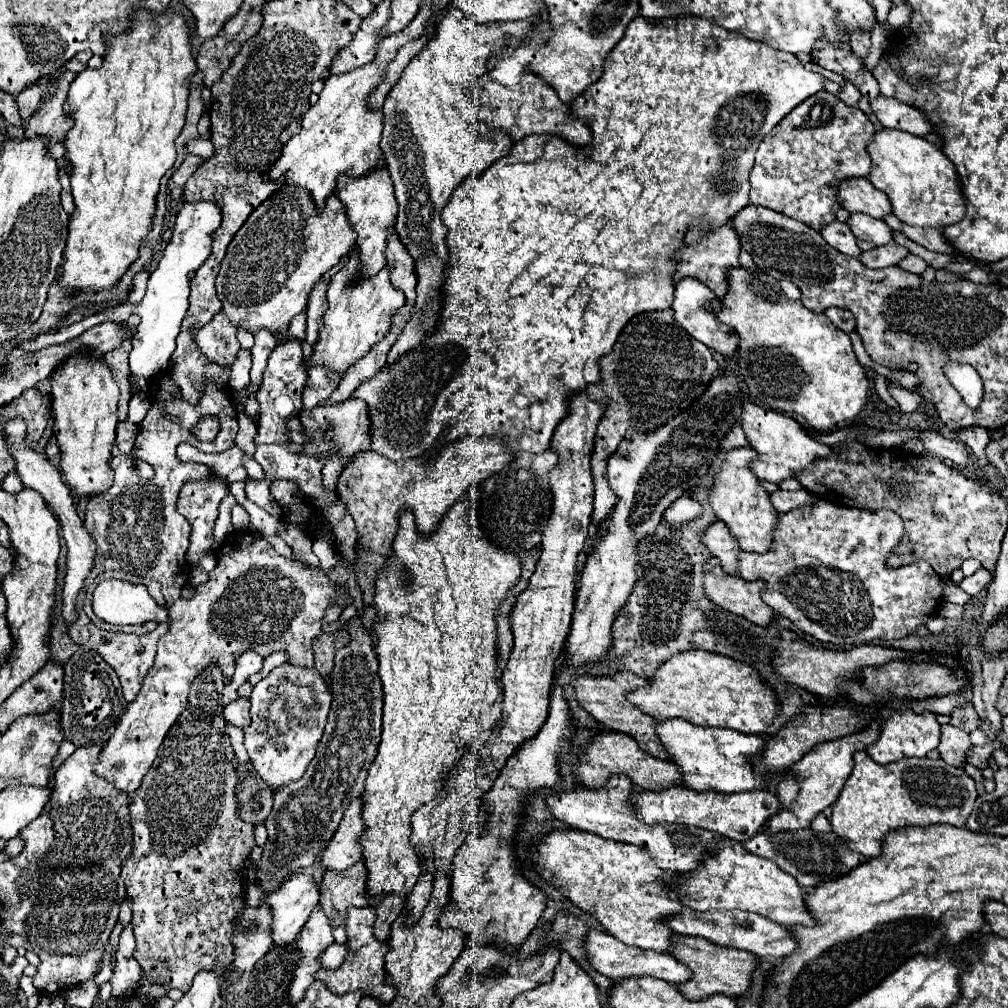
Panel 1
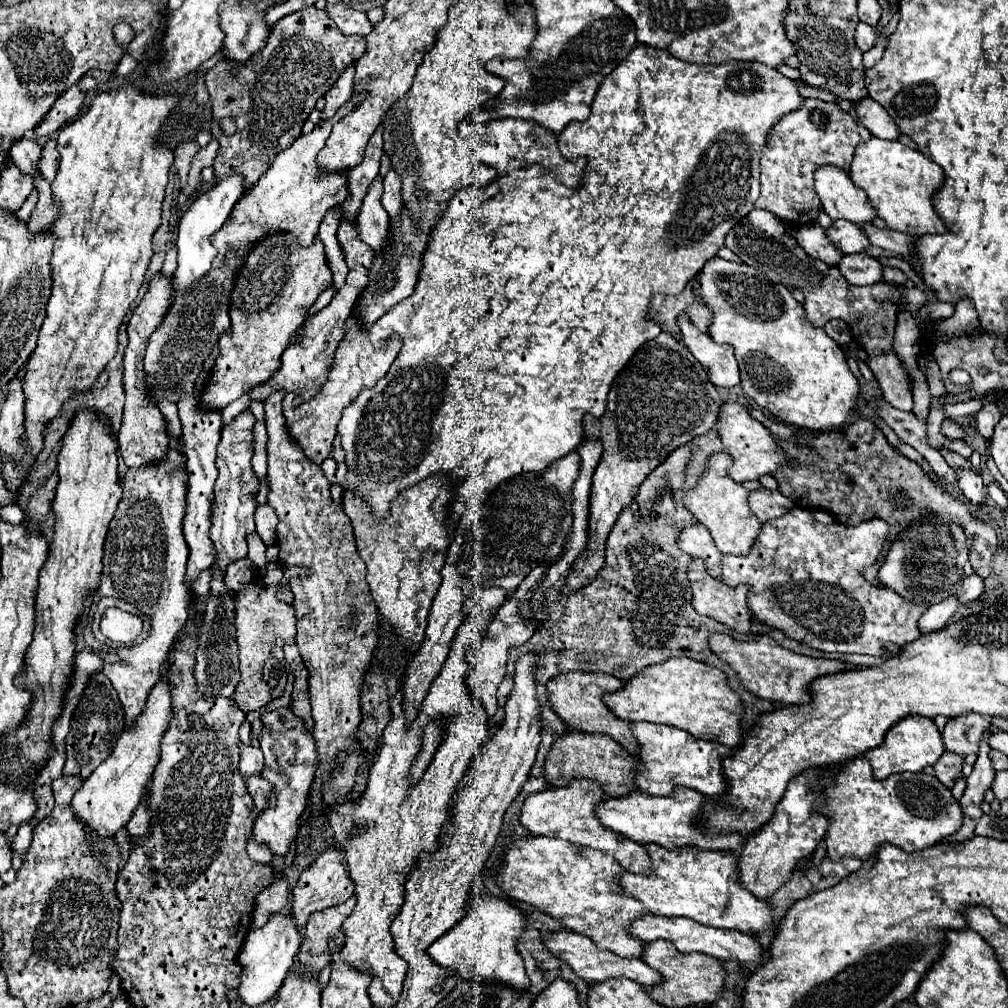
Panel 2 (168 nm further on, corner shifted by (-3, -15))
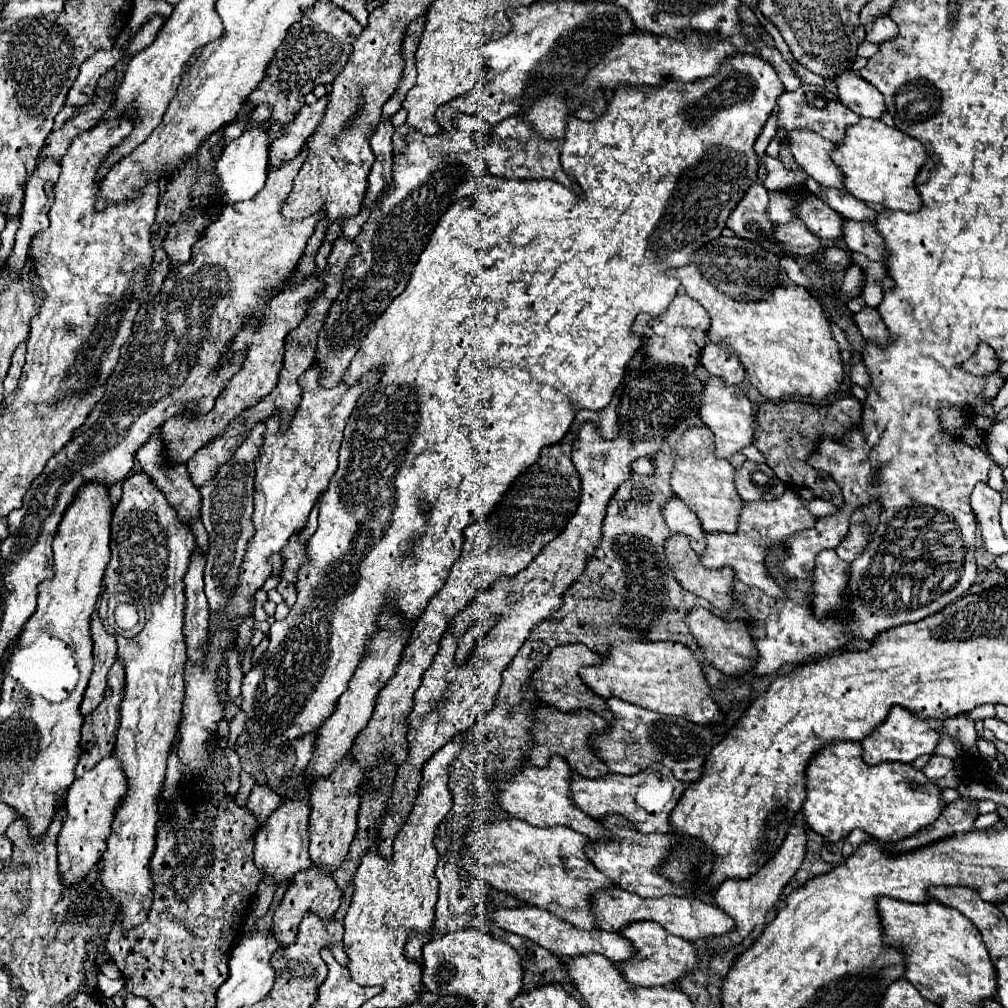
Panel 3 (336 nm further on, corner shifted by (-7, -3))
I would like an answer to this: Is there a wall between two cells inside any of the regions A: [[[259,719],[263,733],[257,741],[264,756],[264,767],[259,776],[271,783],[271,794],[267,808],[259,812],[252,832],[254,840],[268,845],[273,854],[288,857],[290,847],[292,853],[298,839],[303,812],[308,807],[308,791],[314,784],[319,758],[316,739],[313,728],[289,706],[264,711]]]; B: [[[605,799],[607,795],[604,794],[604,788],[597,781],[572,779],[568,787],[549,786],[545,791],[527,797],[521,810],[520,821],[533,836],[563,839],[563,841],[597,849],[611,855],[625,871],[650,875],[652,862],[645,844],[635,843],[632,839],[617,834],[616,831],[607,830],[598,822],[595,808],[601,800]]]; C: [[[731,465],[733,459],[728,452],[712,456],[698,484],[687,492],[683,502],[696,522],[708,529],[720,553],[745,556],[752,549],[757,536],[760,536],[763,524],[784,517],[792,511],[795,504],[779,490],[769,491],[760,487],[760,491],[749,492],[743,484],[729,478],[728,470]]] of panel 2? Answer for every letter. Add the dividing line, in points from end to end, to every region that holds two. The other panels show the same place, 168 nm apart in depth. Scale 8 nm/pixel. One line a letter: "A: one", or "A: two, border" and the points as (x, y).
A: one
B: one
C: two, border (750, 492), (747, 497), (748, 506), (762, 524)

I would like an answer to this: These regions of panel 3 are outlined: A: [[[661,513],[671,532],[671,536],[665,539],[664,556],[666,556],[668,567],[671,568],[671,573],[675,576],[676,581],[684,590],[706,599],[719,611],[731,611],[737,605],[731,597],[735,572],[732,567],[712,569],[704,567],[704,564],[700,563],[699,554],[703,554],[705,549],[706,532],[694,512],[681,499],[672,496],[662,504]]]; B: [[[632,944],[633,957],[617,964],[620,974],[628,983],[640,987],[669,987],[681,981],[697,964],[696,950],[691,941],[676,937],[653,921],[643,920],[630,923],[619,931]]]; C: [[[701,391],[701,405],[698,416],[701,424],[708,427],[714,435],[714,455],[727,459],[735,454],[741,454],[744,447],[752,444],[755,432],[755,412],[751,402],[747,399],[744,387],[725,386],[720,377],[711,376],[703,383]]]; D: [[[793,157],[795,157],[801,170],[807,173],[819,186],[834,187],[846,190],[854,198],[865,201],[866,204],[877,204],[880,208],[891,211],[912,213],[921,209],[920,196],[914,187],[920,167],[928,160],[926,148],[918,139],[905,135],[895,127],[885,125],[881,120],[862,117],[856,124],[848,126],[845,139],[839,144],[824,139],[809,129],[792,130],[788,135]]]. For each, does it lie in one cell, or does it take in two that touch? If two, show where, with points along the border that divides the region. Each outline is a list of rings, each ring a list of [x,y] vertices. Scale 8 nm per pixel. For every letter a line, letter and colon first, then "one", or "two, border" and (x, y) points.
A: two, border (671, 534), (682, 533), (687, 538), (689, 546), (698, 554)
B: one
C: one
D: two, border (836, 144), (829, 153), (829, 157), (843, 177), (842, 184), (844, 189)

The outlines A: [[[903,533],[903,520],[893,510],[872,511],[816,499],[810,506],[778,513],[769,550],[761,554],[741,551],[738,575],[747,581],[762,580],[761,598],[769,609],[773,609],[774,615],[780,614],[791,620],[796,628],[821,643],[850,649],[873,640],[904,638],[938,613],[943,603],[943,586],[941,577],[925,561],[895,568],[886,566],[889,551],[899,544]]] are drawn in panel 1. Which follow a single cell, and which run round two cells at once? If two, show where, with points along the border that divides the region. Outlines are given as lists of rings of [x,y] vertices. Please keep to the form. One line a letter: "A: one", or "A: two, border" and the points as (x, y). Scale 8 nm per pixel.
A: one

